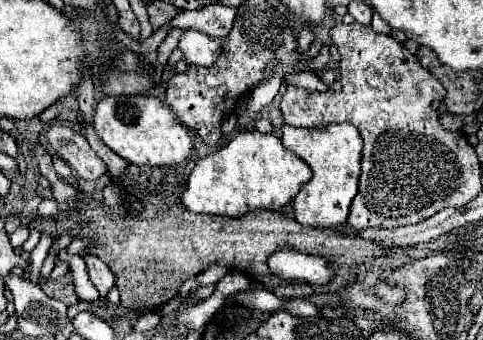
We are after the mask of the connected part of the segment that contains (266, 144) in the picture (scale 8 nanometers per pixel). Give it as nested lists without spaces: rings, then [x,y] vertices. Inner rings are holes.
[[[258,130],[236,132],[228,146],[198,160],[188,186],[182,192],[182,206],[194,214],[240,218],[252,210],[280,212],[310,180],[312,172],[304,160],[288,152],[276,134],[260,134]]]

